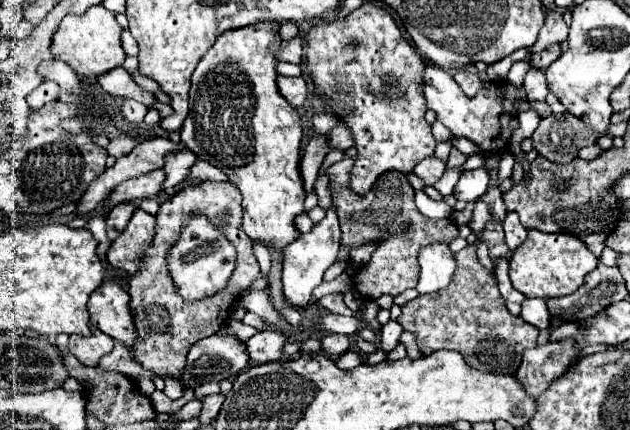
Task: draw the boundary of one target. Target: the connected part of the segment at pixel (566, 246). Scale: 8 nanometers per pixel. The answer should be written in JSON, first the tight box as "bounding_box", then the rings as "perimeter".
{"bounding_box":[508,228,598,298],"perimeter":[[[530,228],[528,238],[512,252],[508,264],[512,286],[526,298],[560,298],[578,290],[584,276],[596,268],[598,258],[586,248],[586,244],[582,244],[582,240],[570,234],[546,234]]]}

